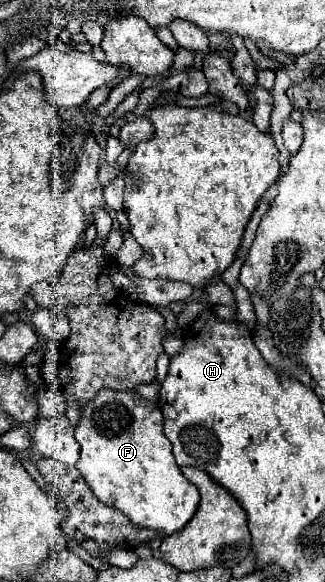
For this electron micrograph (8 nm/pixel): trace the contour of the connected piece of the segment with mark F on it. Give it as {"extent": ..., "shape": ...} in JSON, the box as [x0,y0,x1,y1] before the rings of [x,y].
{"extent":[76,391,200,535],"shape":[[[100,391],[82,411],[76,427],[76,441],[80,443],[80,459],[76,469],[82,473],[92,493],[106,505],[120,509],[134,525],[152,529],[160,535],[172,535],[184,529],[184,525],[194,517],[200,501],[198,489],[186,481],[174,461],[172,443],[164,437],[164,419],[160,407],[144,399],[138,391]]]}

